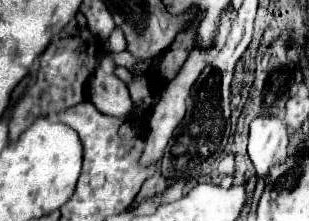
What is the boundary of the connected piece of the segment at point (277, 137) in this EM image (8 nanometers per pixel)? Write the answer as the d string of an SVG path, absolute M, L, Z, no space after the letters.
M256 118L250 124L248 154L260 178L268 176L270 166L288 158L288 128L280 118Z

